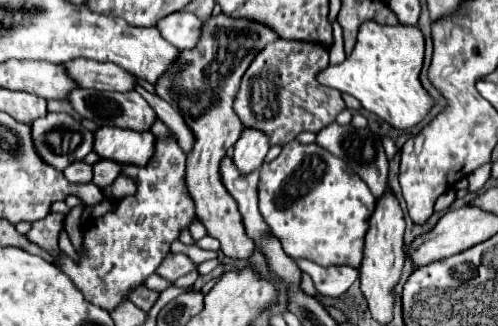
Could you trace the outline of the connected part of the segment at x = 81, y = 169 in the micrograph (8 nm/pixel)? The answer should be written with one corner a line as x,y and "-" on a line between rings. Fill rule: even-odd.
75,162
63,170
64,176
71,184
87,183
92,180
93,166
85,162

